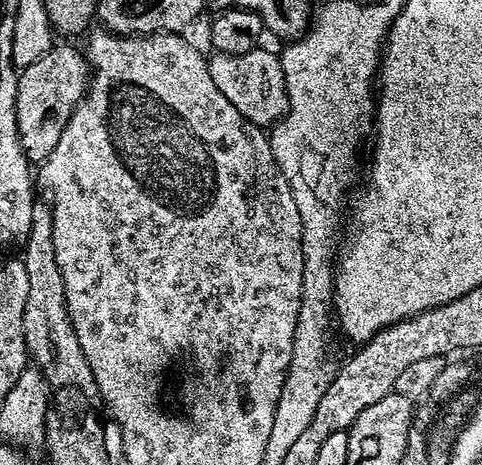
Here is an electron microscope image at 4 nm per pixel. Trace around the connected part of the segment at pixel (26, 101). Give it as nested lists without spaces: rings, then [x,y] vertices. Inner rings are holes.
[[[55,44],[36,63],[21,70],[18,75],[16,95],[16,123],[22,154],[31,163],[41,163],[52,155],[60,135],[68,123],[74,108],[82,101],[90,84],[90,66],[83,50],[73,49],[73,44]],[[62,44],[62,45],[61,45]]]

